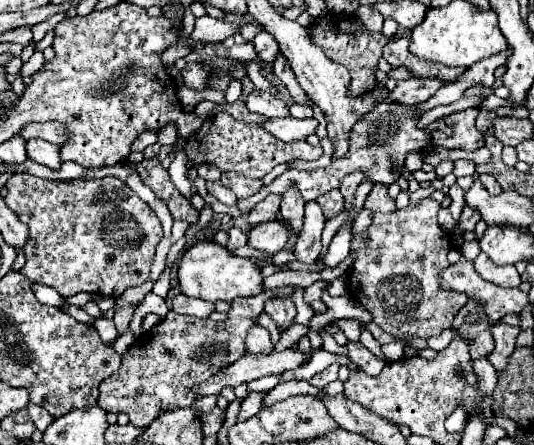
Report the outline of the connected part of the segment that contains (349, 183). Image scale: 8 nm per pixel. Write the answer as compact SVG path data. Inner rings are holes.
M353 172L353 174L349 174L345 180L343 180L343 184L341 184L341 194L345 196L345 210L353 210L353 194L355 194L355 190L357 190L357 186L361 184L365 180L365 176L361 174L361 172Z

